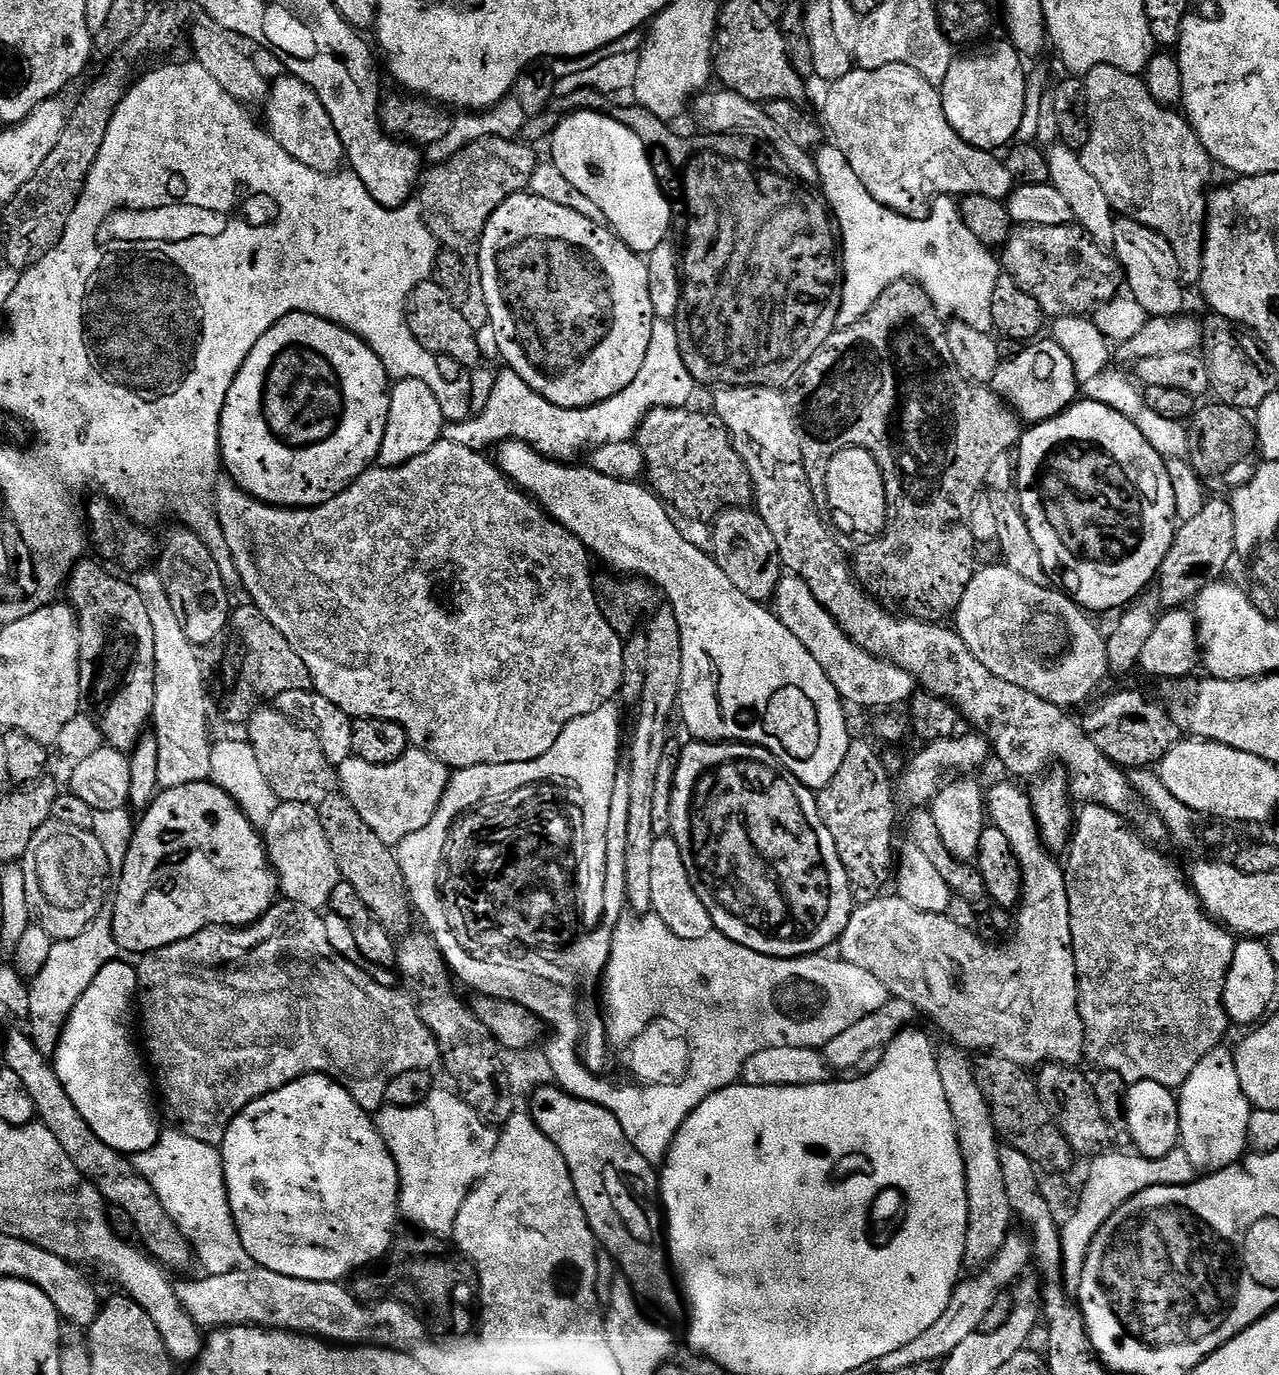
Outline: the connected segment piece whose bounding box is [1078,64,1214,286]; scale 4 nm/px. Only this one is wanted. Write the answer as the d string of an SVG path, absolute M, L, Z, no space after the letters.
M1103 64L1094 66L1094 70L1086 73L1082 83L1088 95L1088 141L1078 152L1082 165L1102 186L1113 212L1134 218L1136 222L1142 222L1144 226L1150 226L1162 234L1178 258L1180 275L1185 285L1199 285L1208 218L1208 179L1214 169L1212 157L1202 146L1198 134L1187 119L1179 111L1159 104L1150 94L1147 83L1137 73Z

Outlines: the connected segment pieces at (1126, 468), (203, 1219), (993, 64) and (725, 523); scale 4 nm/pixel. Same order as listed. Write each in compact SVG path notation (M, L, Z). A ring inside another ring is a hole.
M1087 398L1072 404L1049 420L1041 420L1033 424L1021 435L1018 451L1014 456L1014 496L1018 501L1022 514L1030 526L1030 534L1038 546L1038 554L1042 554L1044 571L1061 580L1063 591L1071 596L1081 608L1089 613L1108 612L1111 608L1123 609L1132 603L1145 591L1148 583L1157 579L1162 562L1170 550L1176 537L1178 517L1176 514L1176 498L1174 482L1168 473L1169 461L1142 438L1142 430L1138 430L1135 419L1123 416L1110 406L1099 404L1096 400Z
M164 1130L160 1133L160 1141L150 1146L150 1150L135 1153L134 1163L138 1174L142 1174L146 1182L150 1182L162 1206L166 1206L166 1214L170 1214L170 1218L180 1227L182 1234L192 1245L195 1259L198 1264L200 1260L201 1266L204 1267L203 1271L207 1275L230 1274L234 1270L253 1267L250 1254L246 1246L242 1246L242 1238L236 1233L236 1223L232 1217L224 1181L224 1157L217 1145L198 1142L198 1138L190 1138L175 1130Z
M1004 38L988 43L965 51L968 52L965 56L957 55L943 84L939 85L946 122L950 122L967 144L983 152L1007 149L1016 140L1022 126L1028 89L1025 61L1016 47Z
M748 506L725 508L715 520L711 521L712 548L711 555L716 564L746 594L746 598L768 602L776 591L776 583L782 575L782 565L778 554L778 542L770 534L770 526L762 522L759 512Z

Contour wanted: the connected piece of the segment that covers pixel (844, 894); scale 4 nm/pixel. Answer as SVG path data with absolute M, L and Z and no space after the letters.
M688 743L692 744L678 752L668 828L682 850L686 870L698 881L713 929L746 950L767 956L811 956L833 947L850 920L854 889L838 858L838 846L822 822L817 793L759 744Z

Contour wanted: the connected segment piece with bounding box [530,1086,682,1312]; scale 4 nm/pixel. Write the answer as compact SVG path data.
M559 1086L540 1087L530 1096L530 1102L530 1115L538 1130L566 1158L578 1202L582 1202L597 1245L616 1259L619 1275L627 1278L637 1300L653 1304L660 1312L678 1311L682 1296L666 1247L657 1169L631 1145L610 1110L580 1100Z

